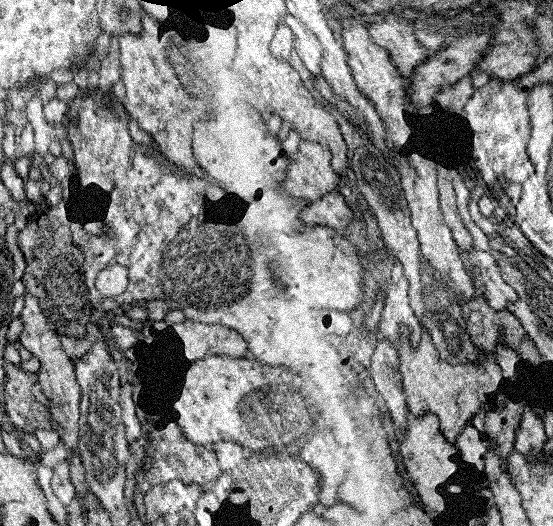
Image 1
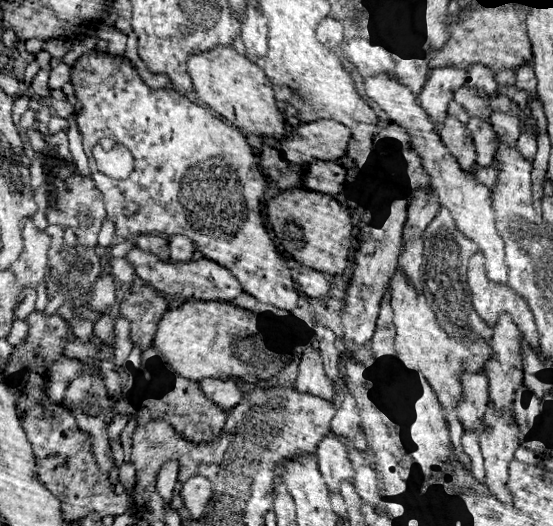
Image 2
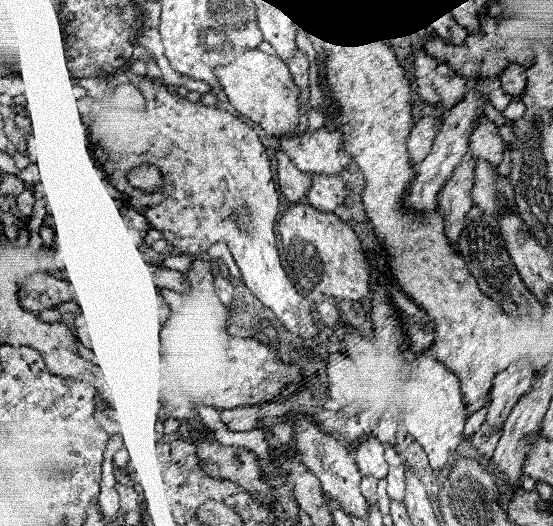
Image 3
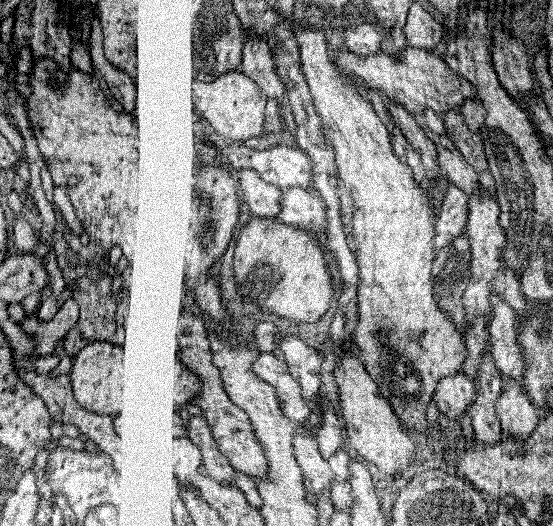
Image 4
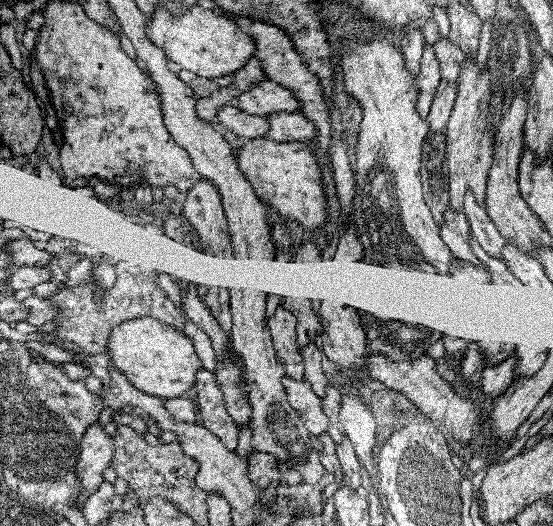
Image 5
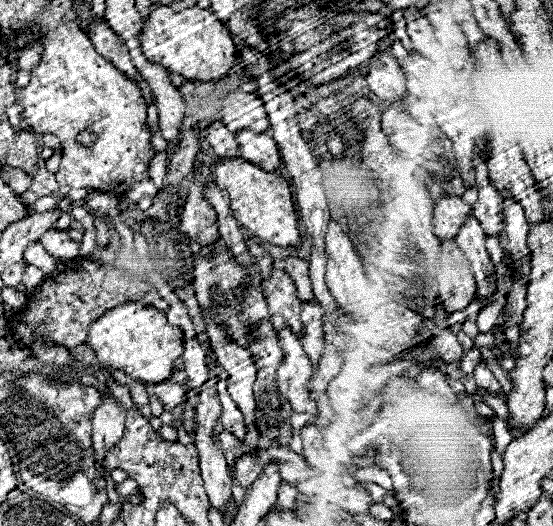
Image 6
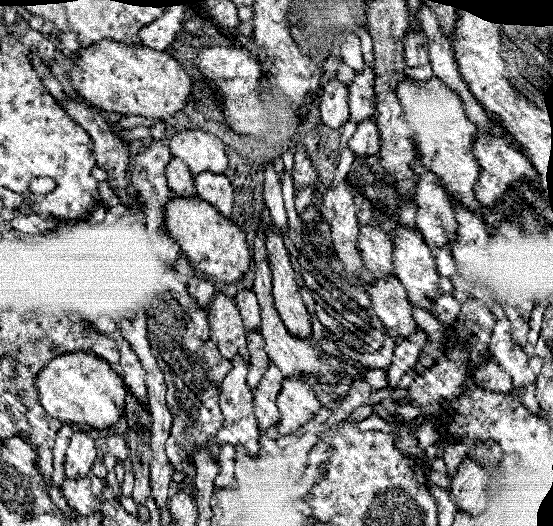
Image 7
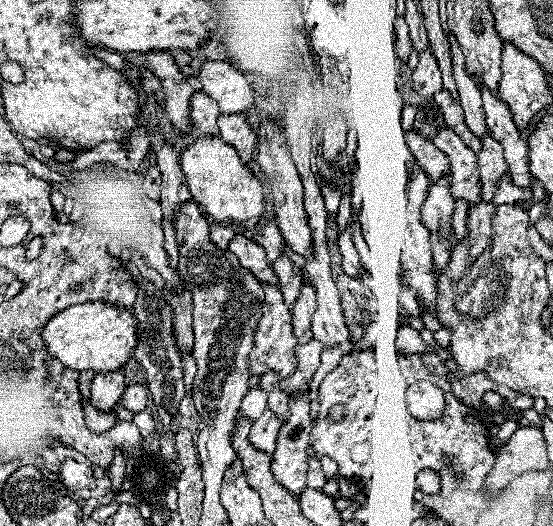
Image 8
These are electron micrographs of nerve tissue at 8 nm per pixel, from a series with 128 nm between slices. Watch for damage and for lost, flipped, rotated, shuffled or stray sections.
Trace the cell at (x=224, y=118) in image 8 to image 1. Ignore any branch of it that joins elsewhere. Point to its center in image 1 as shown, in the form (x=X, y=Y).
(x=333, y=211)

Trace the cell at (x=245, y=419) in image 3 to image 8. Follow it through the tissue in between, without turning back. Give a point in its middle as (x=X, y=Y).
(x=134, y=398)

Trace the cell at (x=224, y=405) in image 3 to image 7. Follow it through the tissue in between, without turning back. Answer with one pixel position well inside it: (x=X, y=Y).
(x=80, y=389)

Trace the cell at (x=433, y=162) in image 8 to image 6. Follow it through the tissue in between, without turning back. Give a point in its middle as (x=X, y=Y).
(x=449, y=212)

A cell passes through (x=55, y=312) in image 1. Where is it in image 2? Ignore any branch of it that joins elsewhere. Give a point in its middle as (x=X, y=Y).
(x=80, y=205)

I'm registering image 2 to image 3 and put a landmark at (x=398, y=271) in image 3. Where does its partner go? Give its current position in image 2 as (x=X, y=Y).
(x=369, y=248)

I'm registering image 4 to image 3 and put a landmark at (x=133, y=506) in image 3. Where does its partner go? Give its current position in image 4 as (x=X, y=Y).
(x=51, y=503)

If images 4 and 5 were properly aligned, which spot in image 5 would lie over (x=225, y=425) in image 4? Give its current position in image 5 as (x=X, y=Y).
(x=245, y=408)

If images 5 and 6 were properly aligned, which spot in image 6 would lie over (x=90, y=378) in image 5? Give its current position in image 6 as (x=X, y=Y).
(x=92, y=379)

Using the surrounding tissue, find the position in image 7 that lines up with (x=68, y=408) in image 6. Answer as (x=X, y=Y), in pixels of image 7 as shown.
(x=37, y=456)

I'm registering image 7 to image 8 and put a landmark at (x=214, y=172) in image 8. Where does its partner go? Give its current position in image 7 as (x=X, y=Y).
(x=185, y=219)

